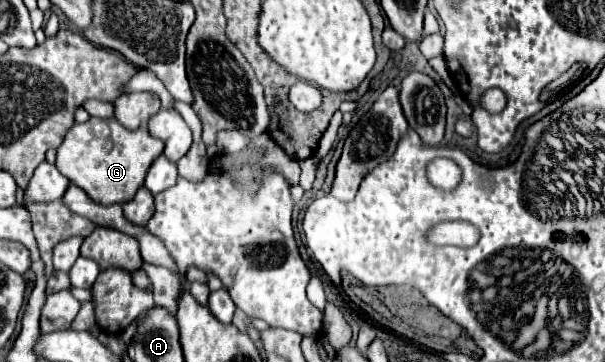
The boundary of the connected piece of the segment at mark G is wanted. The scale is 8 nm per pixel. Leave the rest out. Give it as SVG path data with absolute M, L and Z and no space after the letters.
M91 117L87 123L75 123L65 135L61 147L57 149L57 169L77 187L81 187L95 203L115 205L133 199L151 163L163 153L163 143L153 139L145 125L137 131L129 131L111 119Z

